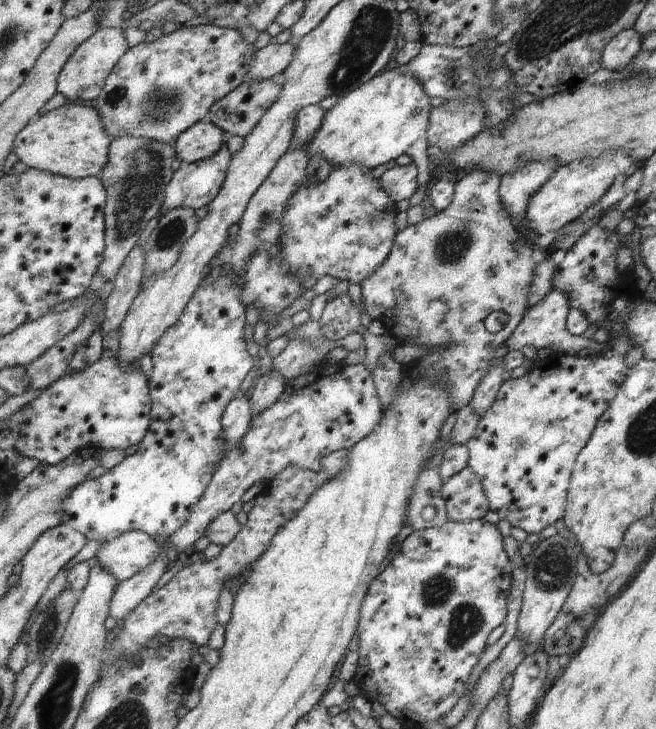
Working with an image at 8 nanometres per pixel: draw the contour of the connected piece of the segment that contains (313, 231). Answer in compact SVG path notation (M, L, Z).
M357 163L348 167L335 167L323 182L306 182L292 196L282 221L284 224L282 243L286 261L305 278L333 276L341 281L348 280L361 285L364 278L388 259L398 235L395 226L397 213L396 202L384 188L381 188L380 179L373 178L371 169Z

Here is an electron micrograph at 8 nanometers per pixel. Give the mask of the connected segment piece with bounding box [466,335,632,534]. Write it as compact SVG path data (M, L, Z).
M611 335L607 345L613 351L611 353L604 353L602 356L578 357L570 355L569 353L554 352L553 356L535 365L525 376L519 377L518 379L510 378L501 385L493 406L480 418L475 436L466 444L470 450L468 466L475 471L475 474L478 474L482 478L482 485L484 486L484 491L490 504L490 510L495 511L500 519L507 520L511 526L522 528L529 534L541 534L547 526L551 526L551 524L559 522L561 518L565 518L568 510L569 491L572 487L572 474L575 470L577 459L581 451L584 450L587 443L592 439L601 416L609 410L611 403L619 394L621 386L628 379L630 369L625 364L625 355L632 348L630 344L631 342L626 337L617 339Z

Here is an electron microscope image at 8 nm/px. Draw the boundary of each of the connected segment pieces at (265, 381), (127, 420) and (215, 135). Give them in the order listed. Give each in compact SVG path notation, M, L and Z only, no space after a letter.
M275 368L268 375L259 378L250 397L253 418L258 417L264 410L271 408L285 392L287 380Z
M101 357L89 368L65 373L22 408L26 422L18 439L23 457L54 465L89 446L105 450L129 448L143 442L152 423L152 396L138 362L125 369L117 357Z
M201 121L177 139L174 144L176 156L187 163L205 161L224 147L227 137L222 128Z

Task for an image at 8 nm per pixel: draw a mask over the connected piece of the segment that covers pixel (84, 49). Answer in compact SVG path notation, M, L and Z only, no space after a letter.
M103 27L97 31L87 42L77 48L72 58L65 64L58 80L60 94L65 95L73 103L79 102L79 100L99 98L105 88L108 76L131 49L127 41L123 29Z

